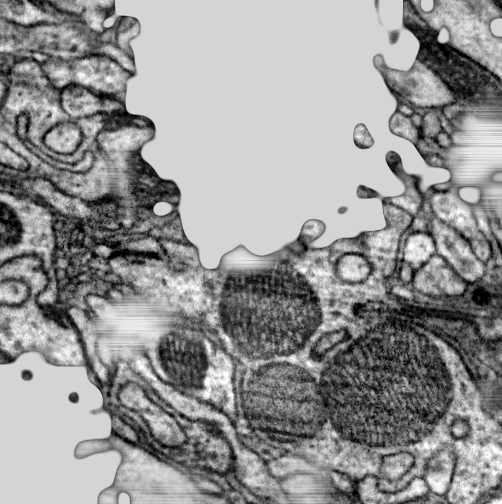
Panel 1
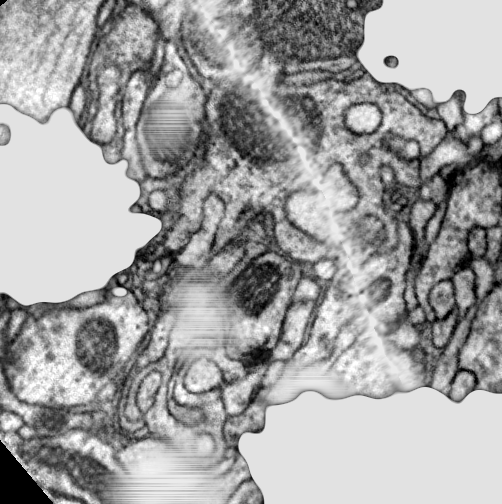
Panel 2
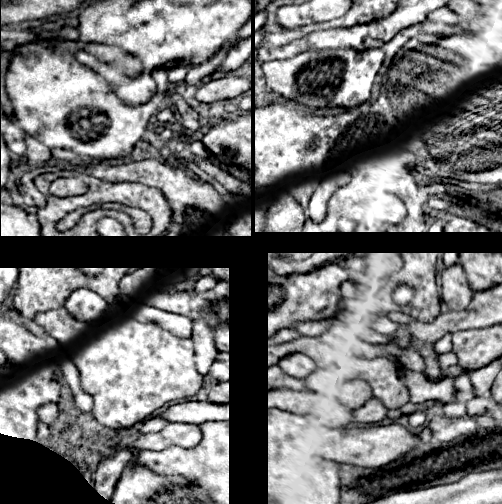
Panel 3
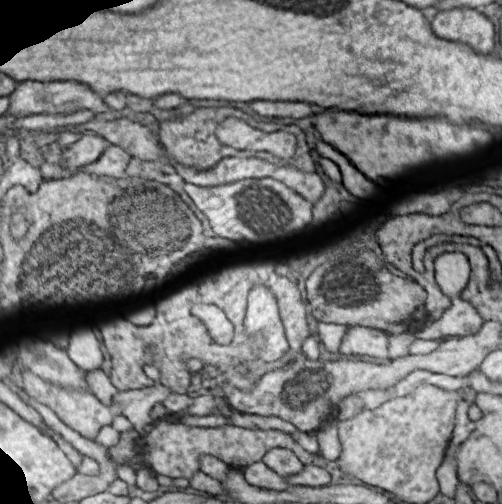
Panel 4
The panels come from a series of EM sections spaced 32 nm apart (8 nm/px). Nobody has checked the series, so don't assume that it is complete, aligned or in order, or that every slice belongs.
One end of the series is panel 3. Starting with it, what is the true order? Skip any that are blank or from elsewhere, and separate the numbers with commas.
3, 1, 4, 2

